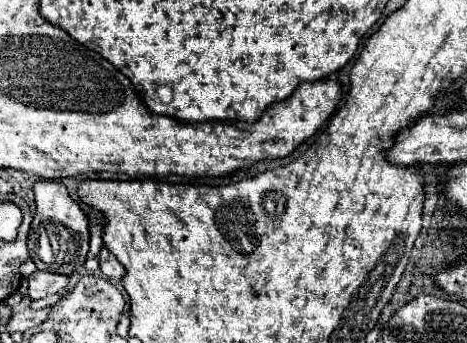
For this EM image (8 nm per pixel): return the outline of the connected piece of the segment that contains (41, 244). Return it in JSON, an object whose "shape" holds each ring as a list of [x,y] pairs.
{"shape":[[[36,181],[34,185],[34,203],[36,213],[28,233],[30,259],[40,271],[54,271],[72,275],[84,265],[88,253],[88,217],[80,205],[70,197],[68,189],[60,181]]]}

